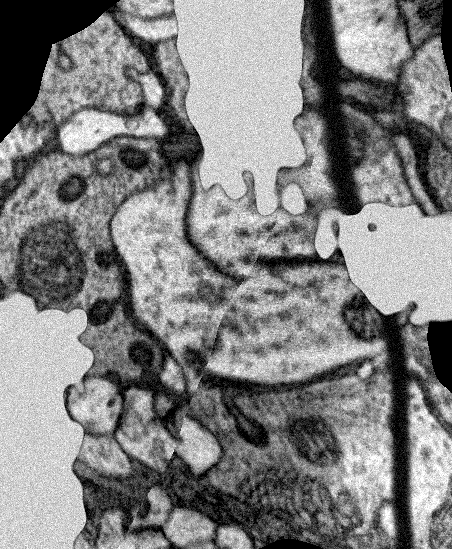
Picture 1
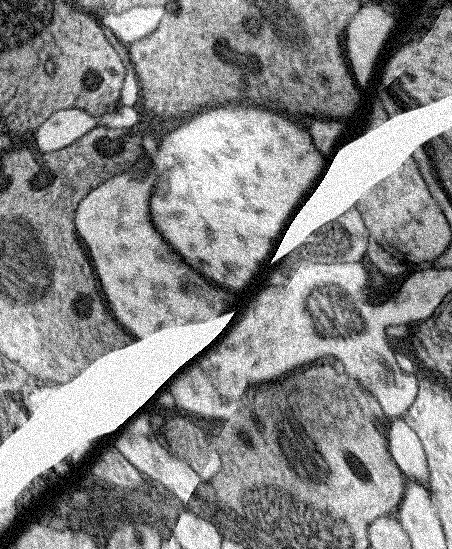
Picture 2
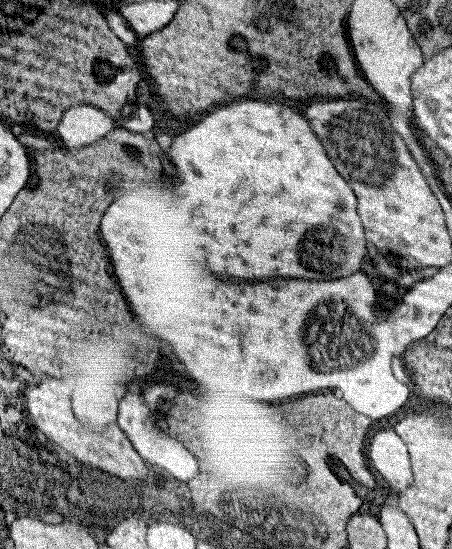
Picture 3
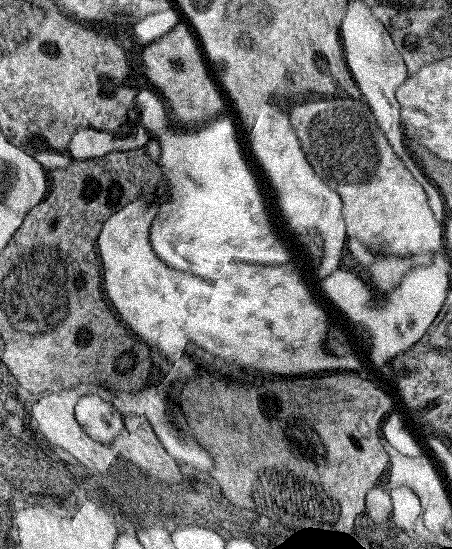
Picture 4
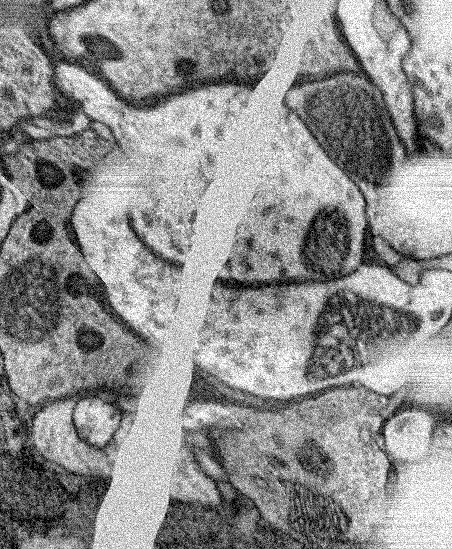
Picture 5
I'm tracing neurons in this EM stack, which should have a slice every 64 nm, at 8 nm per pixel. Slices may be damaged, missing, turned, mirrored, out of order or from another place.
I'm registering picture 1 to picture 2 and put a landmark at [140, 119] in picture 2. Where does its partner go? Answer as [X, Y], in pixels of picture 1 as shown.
[167, 131]

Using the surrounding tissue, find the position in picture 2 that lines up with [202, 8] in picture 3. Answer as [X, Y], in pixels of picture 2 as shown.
[187, 11]

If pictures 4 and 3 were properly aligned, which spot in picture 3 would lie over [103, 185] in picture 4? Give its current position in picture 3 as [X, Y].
[102, 172]

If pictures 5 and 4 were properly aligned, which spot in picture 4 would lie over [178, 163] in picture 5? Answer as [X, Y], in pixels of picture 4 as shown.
[213, 189]

